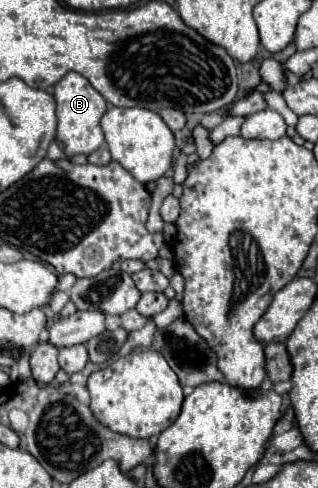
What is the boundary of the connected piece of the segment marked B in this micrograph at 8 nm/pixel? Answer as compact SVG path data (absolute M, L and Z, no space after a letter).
M69 72L55 84L55 100L57 100L57 144L65 152L65 156L75 154L91 154L99 146L103 146L103 130L99 126L101 116L107 112L107 100L77 72Z

